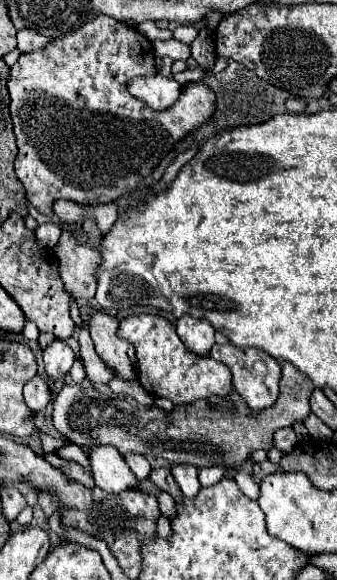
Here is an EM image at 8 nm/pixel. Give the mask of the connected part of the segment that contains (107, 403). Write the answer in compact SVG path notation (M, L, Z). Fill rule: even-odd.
M290 362L282 364L280 395L273 407L263 411L253 411L243 401L237 391L231 391L227 397L211 395L209 399L197 399L195 403L173 405L173 411L163 411L157 405L143 407L137 401L127 397L115 397L109 393L107 385L103 393L91 385L67 383L53 403L53 425L63 437L77 445L95 445L95 441L115 445L123 455L141 453L149 459L151 467L171 467L173 463L193 463L195 467L205 465L225 465L239 467L245 463L255 449L273 447L273 433L281 427L303 421L309 413L309 395L313 383Z

